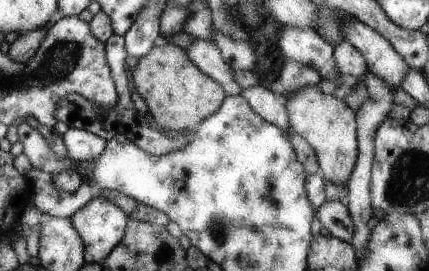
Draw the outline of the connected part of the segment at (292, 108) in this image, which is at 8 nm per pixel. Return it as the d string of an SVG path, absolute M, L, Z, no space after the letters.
M317 85L303 88L285 99L289 126L313 148L323 178L333 185L346 187L356 170L361 152L361 142L357 142L355 111L343 100L334 98L333 94L322 92Z

